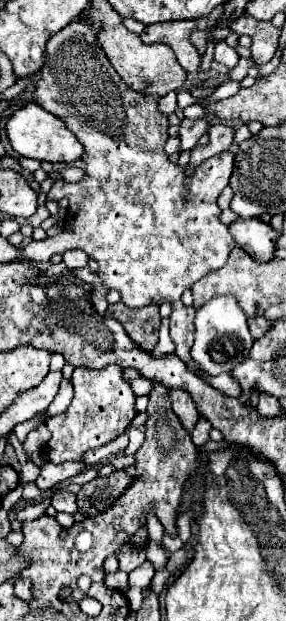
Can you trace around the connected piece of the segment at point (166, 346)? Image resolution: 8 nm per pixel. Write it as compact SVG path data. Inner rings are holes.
M162 318L159 329L159 342L152 351L152 354L159 358L166 354L173 354L175 352L175 344L169 334L169 318Z

